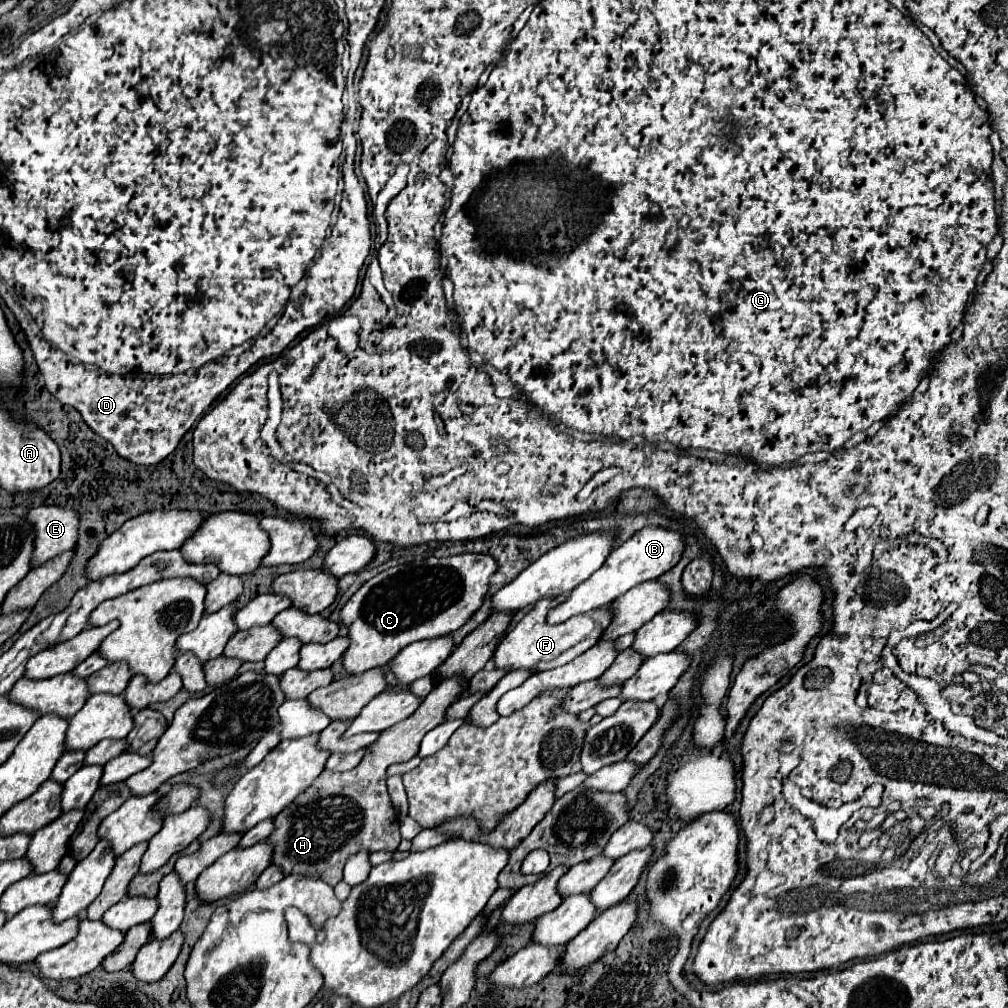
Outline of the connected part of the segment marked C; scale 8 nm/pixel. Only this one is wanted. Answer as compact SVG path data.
M454 555L454 557L426 557L418 559L414 565L398 565L390 567L370 581L366 581L342 607L340 611L340 623L348 627L348 639L350 645L342 657L344 669L350 675L364 673L372 667L386 665L400 649L414 641L422 639L436 639L442 635L448 635L462 627L468 617L482 605L482 599L488 591L488 579L496 571L496 561L490 555Z

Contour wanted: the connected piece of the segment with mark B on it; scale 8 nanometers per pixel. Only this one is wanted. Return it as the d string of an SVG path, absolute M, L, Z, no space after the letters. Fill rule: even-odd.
M662 527L640 529L626 543L616 547L612 551L612 555L608 555L606 563L604 563L604 567L600 567L600 571L592 573L584 583L580 583L580 587L574 587L568 597L564 597L554 609L550 609L550 613L546 615L546 623L556 625L574 615L582 615L592 609L606 607L612 603L612 599L624 595L632 587L636 587L644 581L650 581L650 579L658 579L664 571L672 569L678 563L682 549L684 549L684 543L682 543L680 533L674 533L674 531L668 531Z

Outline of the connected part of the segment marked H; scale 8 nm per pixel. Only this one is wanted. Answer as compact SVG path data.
M446 679L438 683L420 707L402 723L382 731L374 743L364 749L362 761L344 773L320 773L320 777L288 805L274 819L274 831L268 841L272 843L272 865L284 875L318 873L328 885L342 881L342 869L348 857L360 851L396 851L400 843L398 817L392 809L386 791L386 769L392 763L402 763L418 753L422 737L442 723L444 711L452 699L460 695L460 683Z

